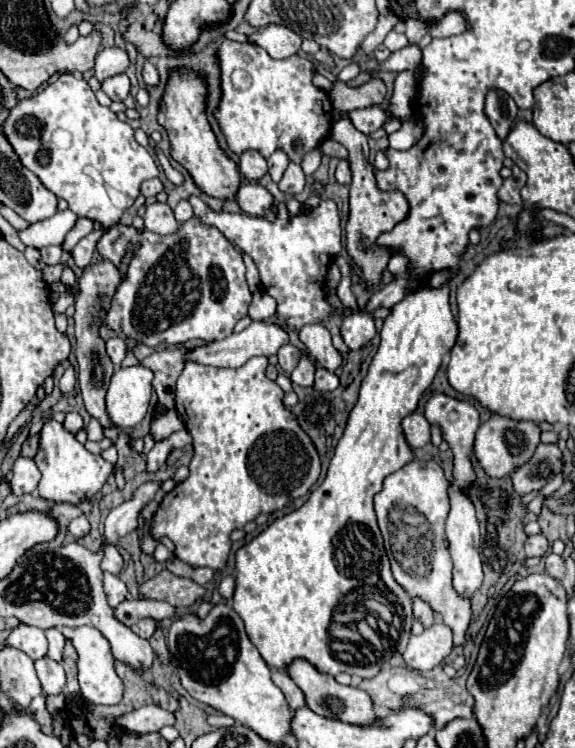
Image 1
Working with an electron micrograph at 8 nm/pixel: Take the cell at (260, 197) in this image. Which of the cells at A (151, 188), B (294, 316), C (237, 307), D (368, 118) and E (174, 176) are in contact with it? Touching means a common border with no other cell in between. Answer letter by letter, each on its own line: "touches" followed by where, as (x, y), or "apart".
A: apart
B: touches (254, 215)
C: apart
D: apart
E: apart

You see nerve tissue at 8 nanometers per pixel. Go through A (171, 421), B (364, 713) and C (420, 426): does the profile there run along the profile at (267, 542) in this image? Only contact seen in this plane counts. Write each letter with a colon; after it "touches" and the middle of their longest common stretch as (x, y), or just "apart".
A: apart
B: touches (312, 664)
C: touches (402, 430)

